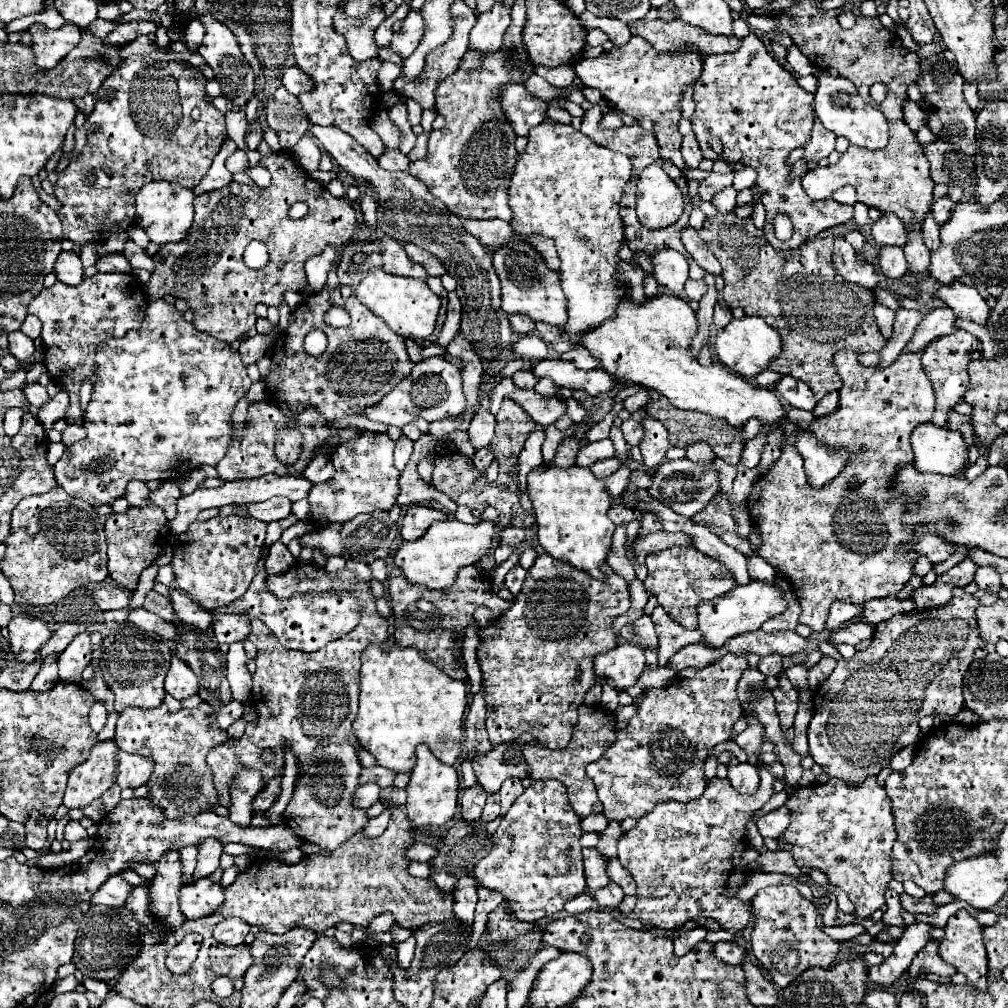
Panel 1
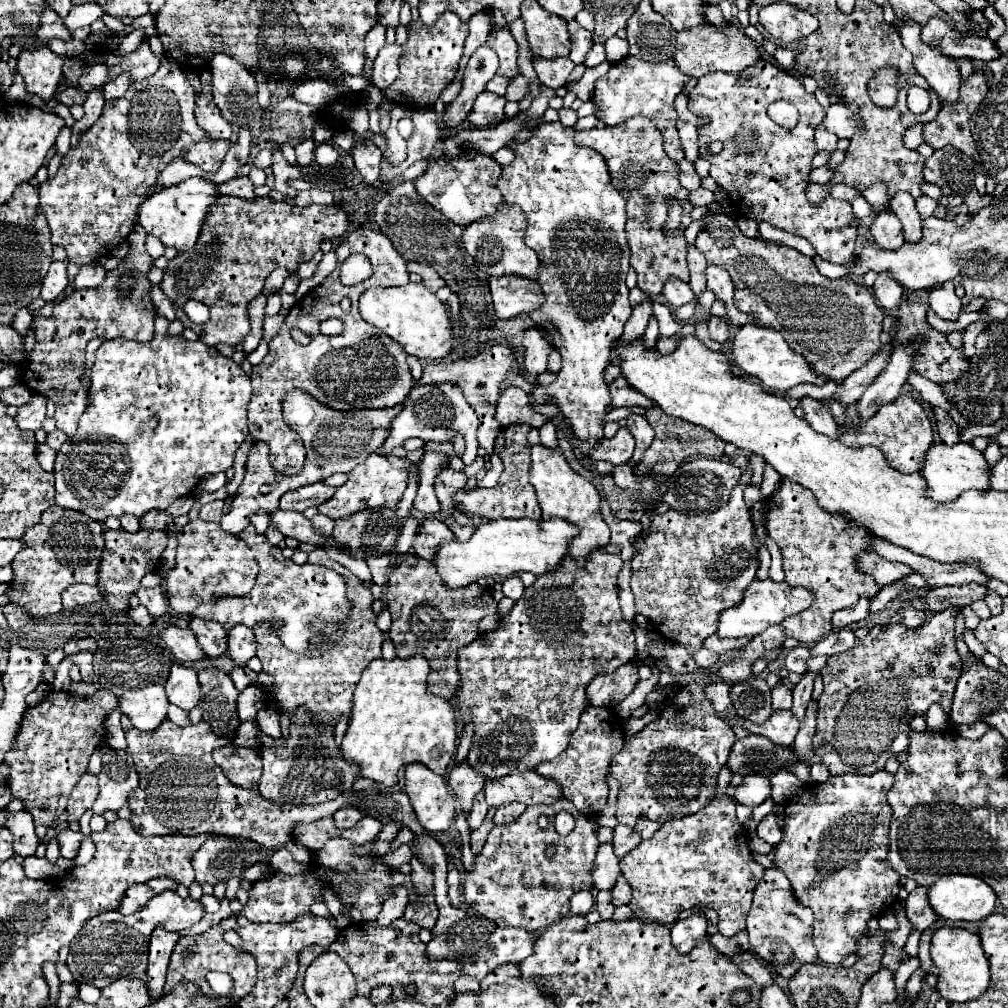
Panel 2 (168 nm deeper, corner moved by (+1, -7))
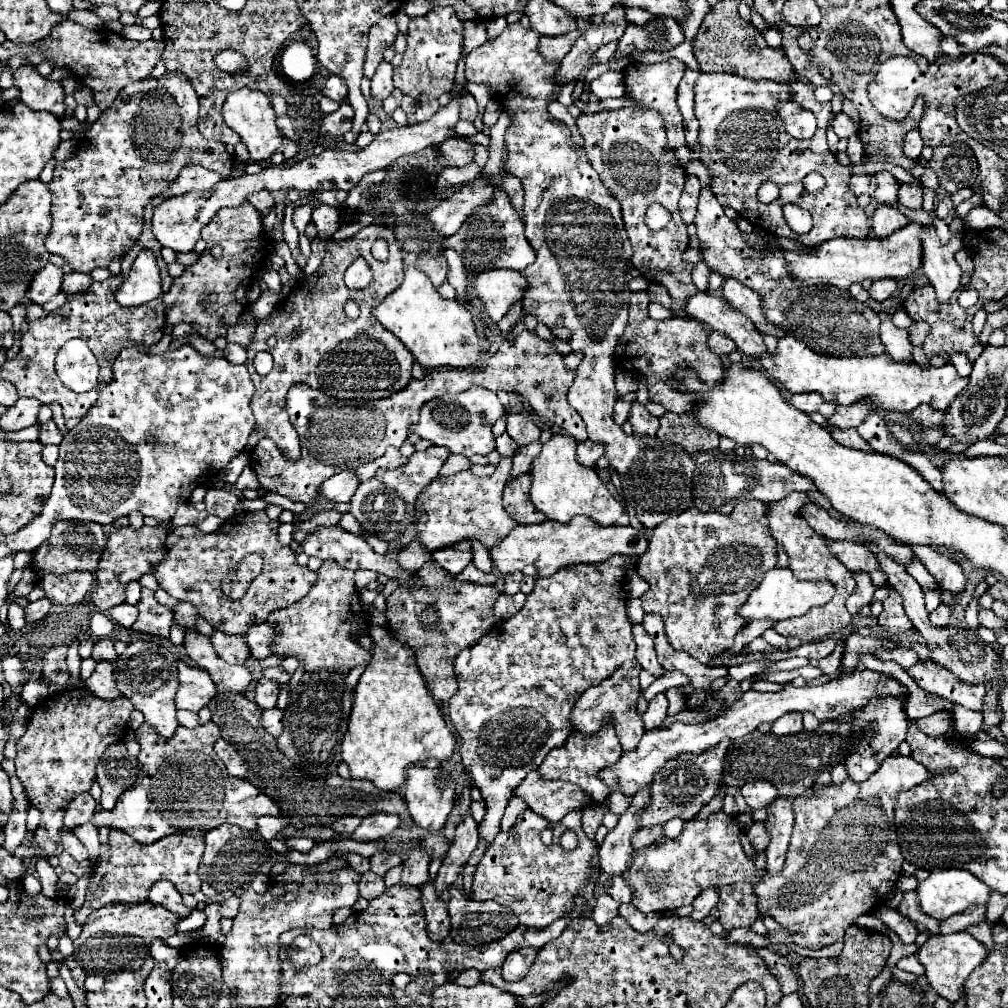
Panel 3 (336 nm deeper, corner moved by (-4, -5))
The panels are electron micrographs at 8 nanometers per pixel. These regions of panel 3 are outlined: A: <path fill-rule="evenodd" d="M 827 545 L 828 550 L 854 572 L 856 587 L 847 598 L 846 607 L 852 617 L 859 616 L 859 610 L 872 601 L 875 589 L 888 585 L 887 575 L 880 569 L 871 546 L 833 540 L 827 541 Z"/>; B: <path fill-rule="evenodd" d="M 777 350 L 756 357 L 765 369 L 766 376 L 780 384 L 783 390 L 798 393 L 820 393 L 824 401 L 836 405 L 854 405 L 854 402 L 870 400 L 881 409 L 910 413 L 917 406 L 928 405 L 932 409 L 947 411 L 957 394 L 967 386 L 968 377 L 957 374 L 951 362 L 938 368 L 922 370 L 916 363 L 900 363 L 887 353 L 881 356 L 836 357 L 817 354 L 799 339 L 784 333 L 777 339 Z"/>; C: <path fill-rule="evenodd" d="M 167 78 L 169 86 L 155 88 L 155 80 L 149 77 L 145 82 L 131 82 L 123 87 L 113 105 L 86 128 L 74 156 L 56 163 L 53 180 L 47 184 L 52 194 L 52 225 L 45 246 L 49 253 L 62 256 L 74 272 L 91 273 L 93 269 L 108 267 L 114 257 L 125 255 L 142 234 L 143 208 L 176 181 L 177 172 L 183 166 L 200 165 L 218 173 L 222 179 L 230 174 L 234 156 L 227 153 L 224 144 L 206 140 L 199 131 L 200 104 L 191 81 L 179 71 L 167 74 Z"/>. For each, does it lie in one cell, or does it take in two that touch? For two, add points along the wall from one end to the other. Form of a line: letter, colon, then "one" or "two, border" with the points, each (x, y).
A: two, border (854, 573), (864, 571), (870, 577), (871, 583), (875, 588)
B: one
C: one

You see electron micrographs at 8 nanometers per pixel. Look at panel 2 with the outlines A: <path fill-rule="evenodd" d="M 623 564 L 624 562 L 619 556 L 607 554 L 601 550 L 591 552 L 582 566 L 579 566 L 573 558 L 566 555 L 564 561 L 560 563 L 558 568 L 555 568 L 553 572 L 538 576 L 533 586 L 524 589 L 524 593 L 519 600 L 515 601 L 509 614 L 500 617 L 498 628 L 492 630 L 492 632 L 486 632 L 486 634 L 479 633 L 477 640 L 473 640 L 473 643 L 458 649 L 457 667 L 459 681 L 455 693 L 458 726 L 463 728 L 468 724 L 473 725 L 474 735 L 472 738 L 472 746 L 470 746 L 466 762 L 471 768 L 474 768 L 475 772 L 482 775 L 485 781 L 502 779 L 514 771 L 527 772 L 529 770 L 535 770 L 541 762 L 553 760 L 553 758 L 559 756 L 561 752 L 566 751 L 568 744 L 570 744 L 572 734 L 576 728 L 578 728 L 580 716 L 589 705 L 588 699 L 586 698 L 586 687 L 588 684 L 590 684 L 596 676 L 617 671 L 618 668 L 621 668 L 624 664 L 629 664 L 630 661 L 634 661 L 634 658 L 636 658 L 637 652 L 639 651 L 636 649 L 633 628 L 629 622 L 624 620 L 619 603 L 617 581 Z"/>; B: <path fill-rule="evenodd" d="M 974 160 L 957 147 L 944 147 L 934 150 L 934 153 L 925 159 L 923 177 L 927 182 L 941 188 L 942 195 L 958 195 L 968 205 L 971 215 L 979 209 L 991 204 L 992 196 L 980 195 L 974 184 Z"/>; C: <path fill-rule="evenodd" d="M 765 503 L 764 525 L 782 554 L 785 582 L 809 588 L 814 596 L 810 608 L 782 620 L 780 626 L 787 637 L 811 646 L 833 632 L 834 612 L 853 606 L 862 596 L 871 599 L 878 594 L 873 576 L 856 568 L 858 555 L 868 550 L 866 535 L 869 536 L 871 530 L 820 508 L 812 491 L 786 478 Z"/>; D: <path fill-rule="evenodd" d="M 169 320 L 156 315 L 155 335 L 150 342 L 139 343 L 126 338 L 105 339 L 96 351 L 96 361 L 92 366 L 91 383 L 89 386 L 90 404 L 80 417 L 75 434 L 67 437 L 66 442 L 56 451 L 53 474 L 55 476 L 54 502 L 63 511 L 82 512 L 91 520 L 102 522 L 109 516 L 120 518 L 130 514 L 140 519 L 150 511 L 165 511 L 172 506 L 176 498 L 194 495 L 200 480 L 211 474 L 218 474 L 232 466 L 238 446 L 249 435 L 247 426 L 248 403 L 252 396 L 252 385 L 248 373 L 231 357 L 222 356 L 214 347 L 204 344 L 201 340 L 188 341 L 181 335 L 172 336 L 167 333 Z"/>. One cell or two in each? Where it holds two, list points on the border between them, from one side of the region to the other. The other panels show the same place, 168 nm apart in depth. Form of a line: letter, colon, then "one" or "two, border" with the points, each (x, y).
A: one
B: one
C: one
D: one

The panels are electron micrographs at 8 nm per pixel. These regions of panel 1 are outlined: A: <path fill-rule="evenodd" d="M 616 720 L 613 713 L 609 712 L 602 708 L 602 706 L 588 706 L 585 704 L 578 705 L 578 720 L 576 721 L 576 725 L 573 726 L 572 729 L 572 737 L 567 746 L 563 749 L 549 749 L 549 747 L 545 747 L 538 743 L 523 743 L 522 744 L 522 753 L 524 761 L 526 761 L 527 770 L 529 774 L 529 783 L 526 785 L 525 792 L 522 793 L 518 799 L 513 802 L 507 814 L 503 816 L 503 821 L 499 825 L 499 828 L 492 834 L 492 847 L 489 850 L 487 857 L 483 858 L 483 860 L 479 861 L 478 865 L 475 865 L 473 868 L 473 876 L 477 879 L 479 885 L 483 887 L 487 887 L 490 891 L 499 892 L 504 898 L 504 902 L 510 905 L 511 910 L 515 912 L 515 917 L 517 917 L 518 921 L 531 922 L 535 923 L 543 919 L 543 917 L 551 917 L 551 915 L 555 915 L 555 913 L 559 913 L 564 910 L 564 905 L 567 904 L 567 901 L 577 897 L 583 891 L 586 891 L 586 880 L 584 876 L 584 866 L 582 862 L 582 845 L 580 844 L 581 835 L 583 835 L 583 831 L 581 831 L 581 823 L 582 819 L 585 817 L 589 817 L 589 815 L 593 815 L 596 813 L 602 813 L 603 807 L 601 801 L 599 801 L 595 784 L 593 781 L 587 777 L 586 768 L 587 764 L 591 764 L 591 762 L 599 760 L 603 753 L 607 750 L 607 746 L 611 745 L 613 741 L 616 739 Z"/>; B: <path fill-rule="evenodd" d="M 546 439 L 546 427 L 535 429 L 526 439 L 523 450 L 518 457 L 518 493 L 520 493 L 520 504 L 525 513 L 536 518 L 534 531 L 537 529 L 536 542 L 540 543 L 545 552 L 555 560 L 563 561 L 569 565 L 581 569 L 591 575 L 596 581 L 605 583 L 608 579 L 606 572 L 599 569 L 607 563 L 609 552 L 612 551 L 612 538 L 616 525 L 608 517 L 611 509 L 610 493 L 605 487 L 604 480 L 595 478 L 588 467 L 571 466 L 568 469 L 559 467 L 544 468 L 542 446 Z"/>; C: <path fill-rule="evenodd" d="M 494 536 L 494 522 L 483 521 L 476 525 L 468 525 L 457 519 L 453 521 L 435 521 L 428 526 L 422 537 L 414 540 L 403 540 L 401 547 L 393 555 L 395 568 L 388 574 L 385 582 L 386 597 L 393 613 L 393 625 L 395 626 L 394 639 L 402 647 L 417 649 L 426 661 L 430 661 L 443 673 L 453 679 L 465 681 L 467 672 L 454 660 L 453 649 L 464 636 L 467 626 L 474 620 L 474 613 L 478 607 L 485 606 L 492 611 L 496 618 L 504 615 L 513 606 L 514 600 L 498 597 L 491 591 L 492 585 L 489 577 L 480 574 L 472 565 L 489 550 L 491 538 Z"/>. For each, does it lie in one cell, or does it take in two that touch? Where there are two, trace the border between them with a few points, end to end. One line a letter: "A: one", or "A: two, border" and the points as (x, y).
A: two, border (529, 781), (546, 778), (557, 779), (566, 789), (568, 803), (581, 820)
B: two, border (542, 467), (539, 465), (527, 478), (528, 497), (536, 517)
C: two, border (471, 564), (461, 566), (453, 583), (446, 588), (409, 583), (395, 568)

